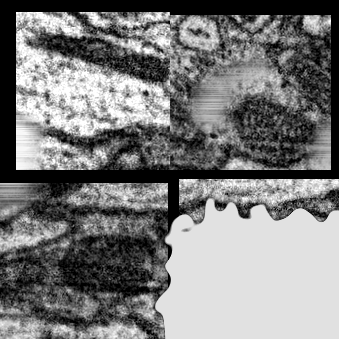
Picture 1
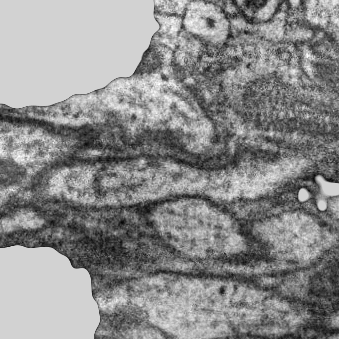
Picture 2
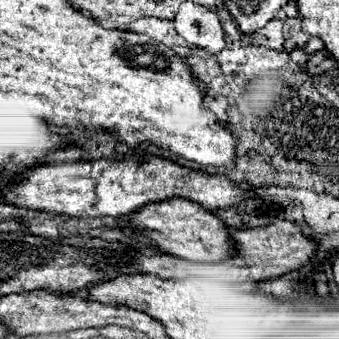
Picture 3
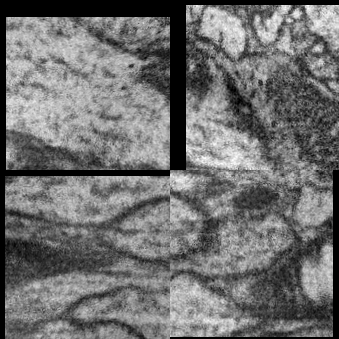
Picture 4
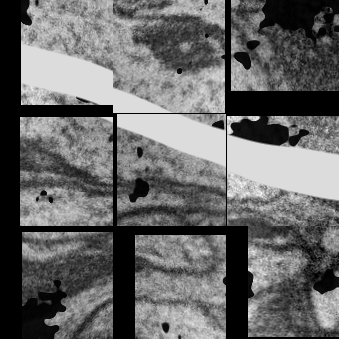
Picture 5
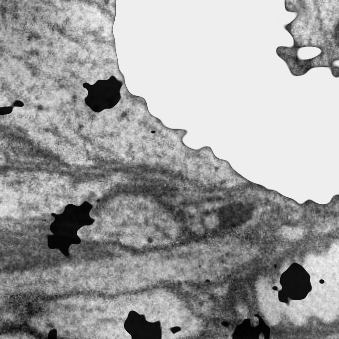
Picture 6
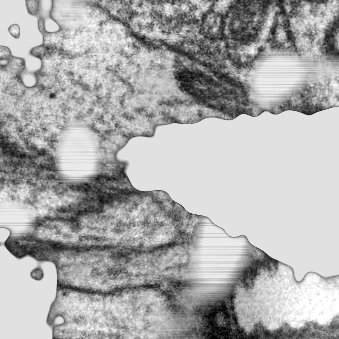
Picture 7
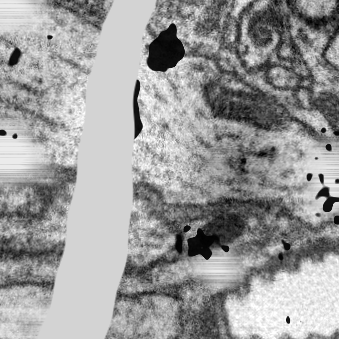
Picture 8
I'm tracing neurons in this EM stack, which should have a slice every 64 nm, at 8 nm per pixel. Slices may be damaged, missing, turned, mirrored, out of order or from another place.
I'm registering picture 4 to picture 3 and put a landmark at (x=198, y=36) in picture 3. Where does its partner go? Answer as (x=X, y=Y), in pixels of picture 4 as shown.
(x=224, y=33)

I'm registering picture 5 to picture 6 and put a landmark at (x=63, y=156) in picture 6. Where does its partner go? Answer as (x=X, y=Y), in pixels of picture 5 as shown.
(x=81, y=178)

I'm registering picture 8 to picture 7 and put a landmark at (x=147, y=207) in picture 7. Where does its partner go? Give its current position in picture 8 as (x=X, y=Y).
(x=157, y=212)

